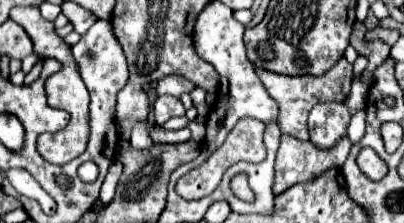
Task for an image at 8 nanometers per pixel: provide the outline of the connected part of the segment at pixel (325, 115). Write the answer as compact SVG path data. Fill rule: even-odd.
M342 102L332 104L316 104L308 118L310 142L318 144L318 148L332 148L340 136L346 134L350 124L350 112Z

